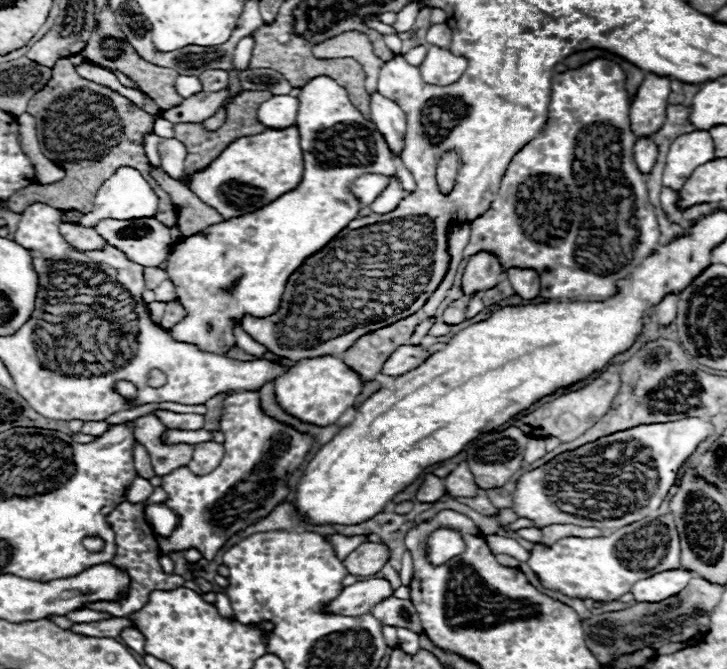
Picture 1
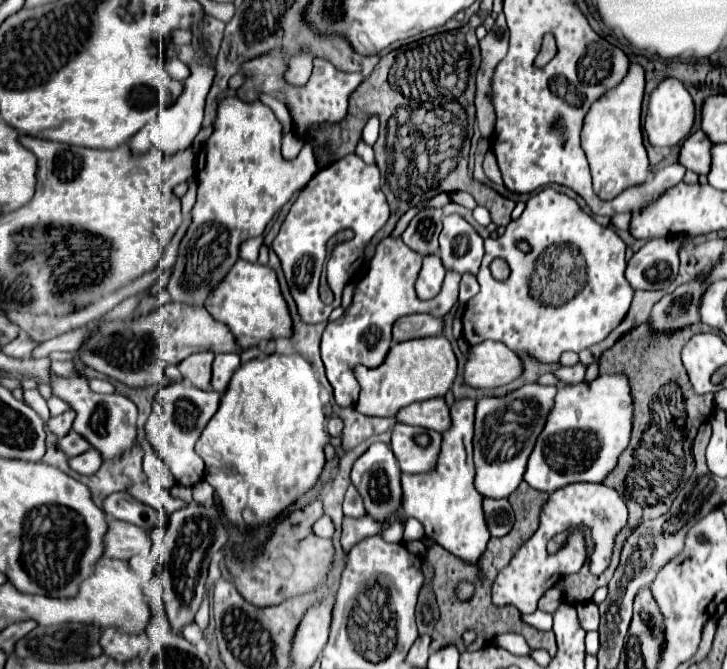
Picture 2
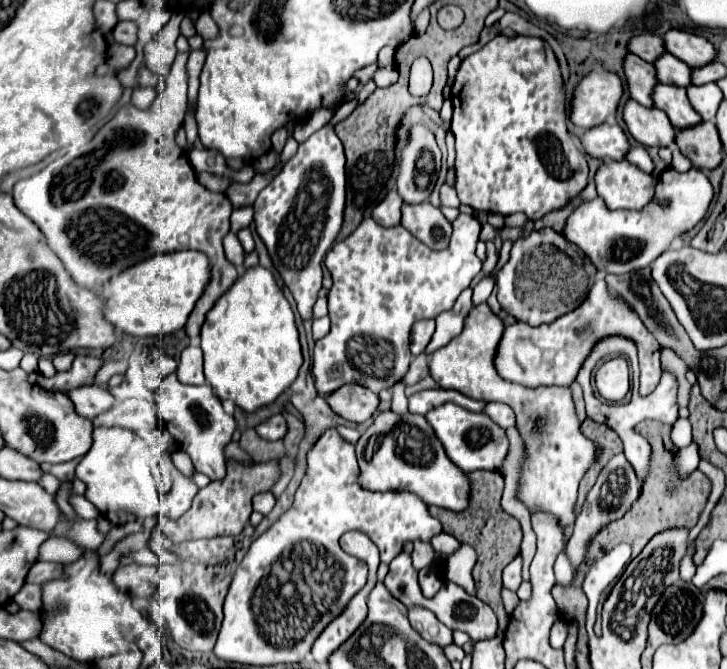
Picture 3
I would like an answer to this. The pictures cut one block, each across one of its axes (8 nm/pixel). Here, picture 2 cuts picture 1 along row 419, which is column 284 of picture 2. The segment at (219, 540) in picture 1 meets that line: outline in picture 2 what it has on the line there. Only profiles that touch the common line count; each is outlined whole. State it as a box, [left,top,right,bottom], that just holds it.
[272,154,388,324]

